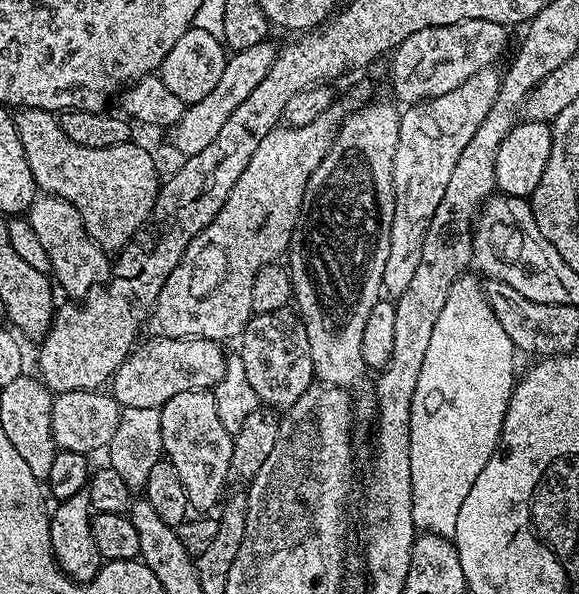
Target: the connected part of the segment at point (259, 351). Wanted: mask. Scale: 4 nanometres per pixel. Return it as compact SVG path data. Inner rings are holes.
M286 307L279 311L267 311L249 318L245 331L239 338L241 350L239 356L247 371L247 379L255 390L258 402L264 403L274 411L290 409L315 384L313 364L311 363L311 346L307 343L307 331L303 327L300 316L292 308Z

